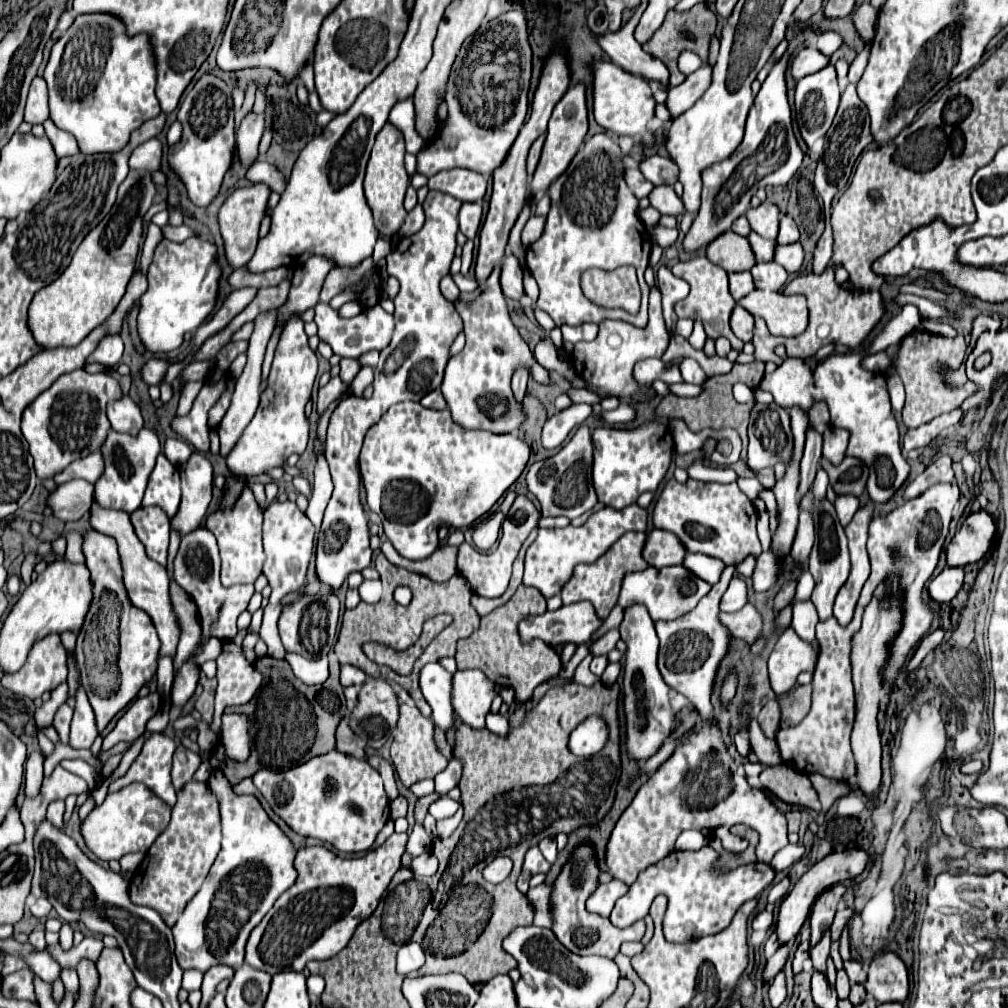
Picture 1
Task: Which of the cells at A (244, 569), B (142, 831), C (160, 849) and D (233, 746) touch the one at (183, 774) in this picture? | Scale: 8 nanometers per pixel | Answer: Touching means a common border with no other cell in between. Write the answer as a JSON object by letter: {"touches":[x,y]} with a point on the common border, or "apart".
{"A":"apart","B":"apart","C":{"touches":[184,784]},"D":"apart"}

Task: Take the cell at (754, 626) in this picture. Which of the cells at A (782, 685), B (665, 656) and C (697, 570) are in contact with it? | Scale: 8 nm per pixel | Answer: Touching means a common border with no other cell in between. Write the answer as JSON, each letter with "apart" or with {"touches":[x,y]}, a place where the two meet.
{"A":"apart","B":{"touches":[723,624]},"C":"apart"}

